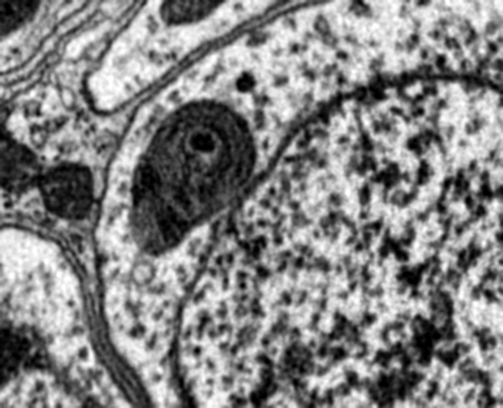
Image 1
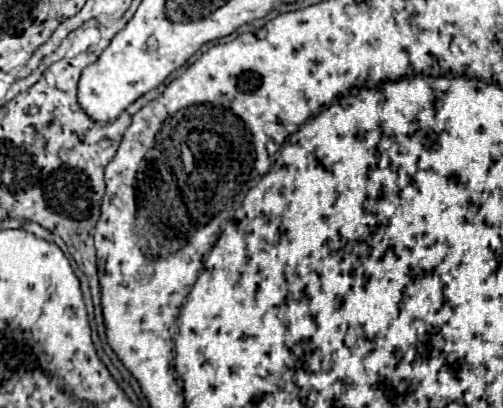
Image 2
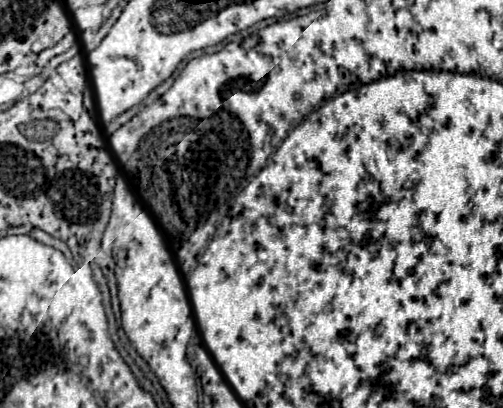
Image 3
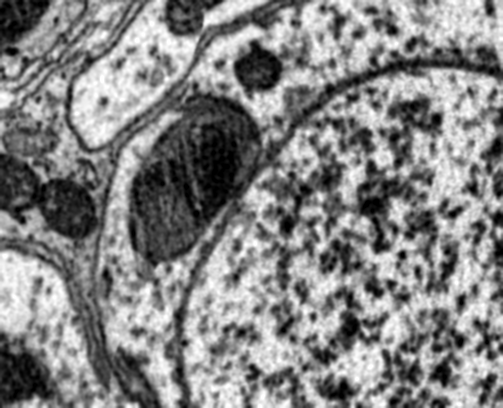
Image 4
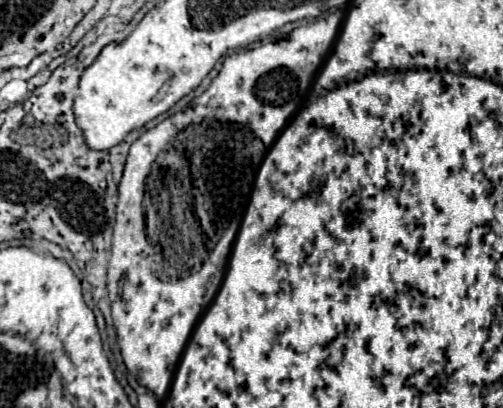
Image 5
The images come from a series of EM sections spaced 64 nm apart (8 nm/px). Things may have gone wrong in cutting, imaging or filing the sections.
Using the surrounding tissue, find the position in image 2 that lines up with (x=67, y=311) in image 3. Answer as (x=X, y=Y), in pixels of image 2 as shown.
(x=51, y=322)

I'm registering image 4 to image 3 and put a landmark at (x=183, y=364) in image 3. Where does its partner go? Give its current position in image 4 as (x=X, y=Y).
(x=168, y=365)

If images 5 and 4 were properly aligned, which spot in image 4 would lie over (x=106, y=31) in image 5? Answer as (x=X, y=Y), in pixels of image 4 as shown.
(x=94, y=37)

